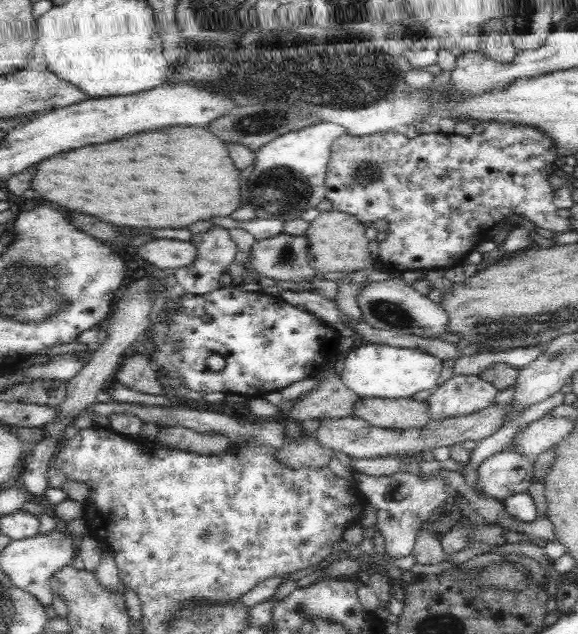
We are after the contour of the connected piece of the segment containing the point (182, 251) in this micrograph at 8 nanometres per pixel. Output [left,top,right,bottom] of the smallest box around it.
[133,238,195,270]

